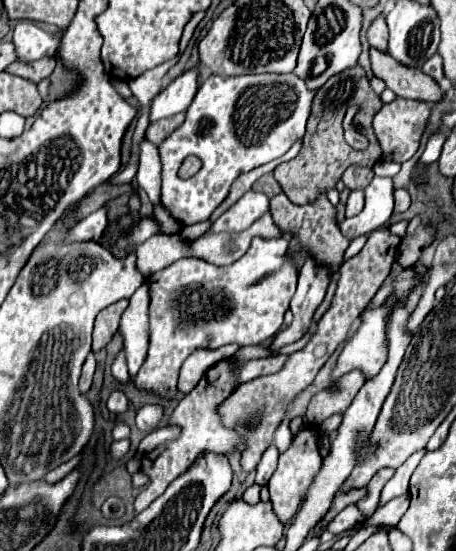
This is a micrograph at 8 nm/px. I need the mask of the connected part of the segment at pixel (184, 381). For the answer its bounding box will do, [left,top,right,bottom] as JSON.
[179,344,241,394]

